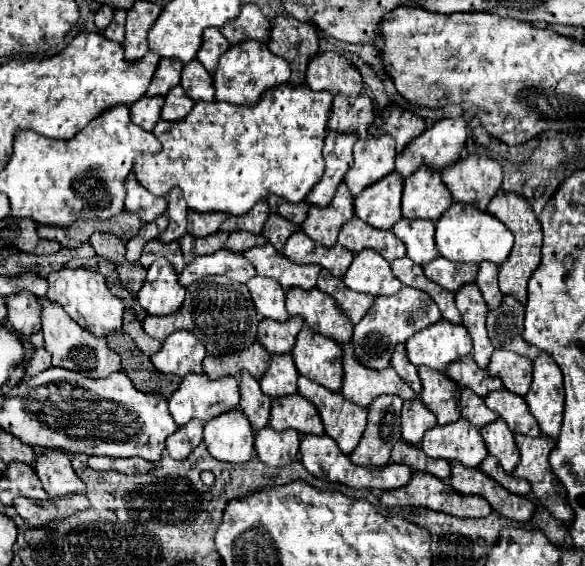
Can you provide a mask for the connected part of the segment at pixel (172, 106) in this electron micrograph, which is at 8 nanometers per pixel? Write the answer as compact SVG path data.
M180 85L172 87L164 99L164 109L162 109L162 119L164 121L180 121L184 119L192 107L194 107L194 101L188 99L188 95L184 93L184 89Z

